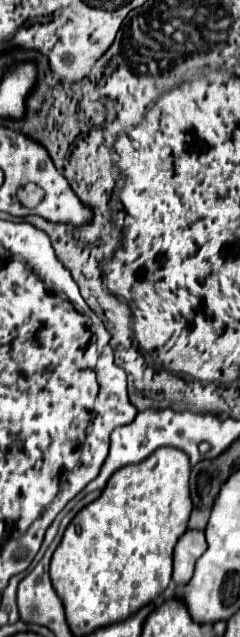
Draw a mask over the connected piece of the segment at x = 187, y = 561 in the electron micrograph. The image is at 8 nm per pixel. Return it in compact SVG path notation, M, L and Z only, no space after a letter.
M186 531L174 547L174 583L186 585L192 579L198 557L206 551L204 531Z

